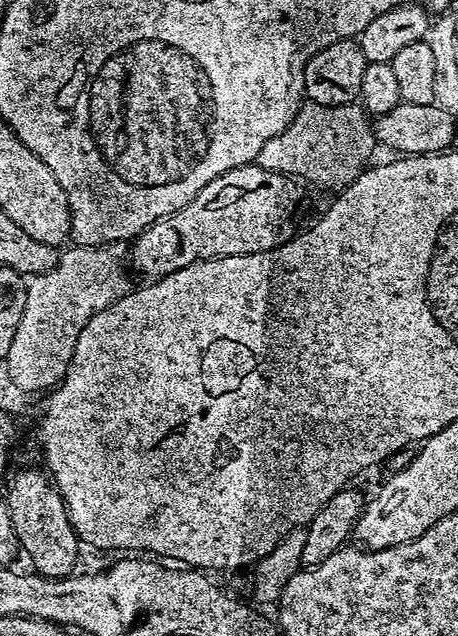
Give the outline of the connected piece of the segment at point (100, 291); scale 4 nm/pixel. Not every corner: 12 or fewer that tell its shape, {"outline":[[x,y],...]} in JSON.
{"outline":[[123,245],[77,246],[27,279],[36,392],[130,289]]}

